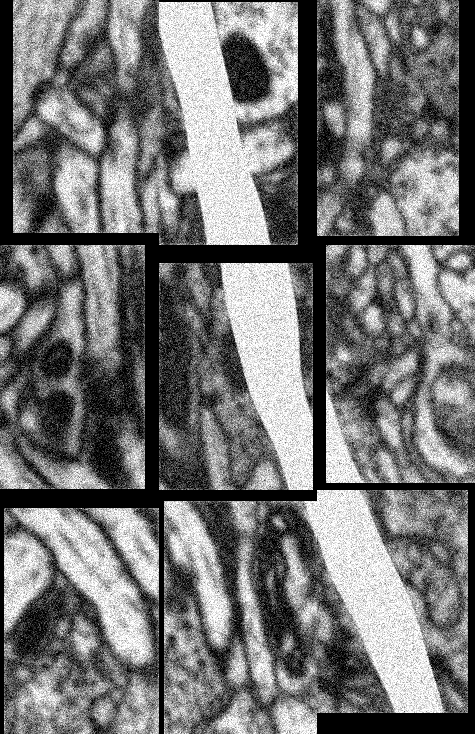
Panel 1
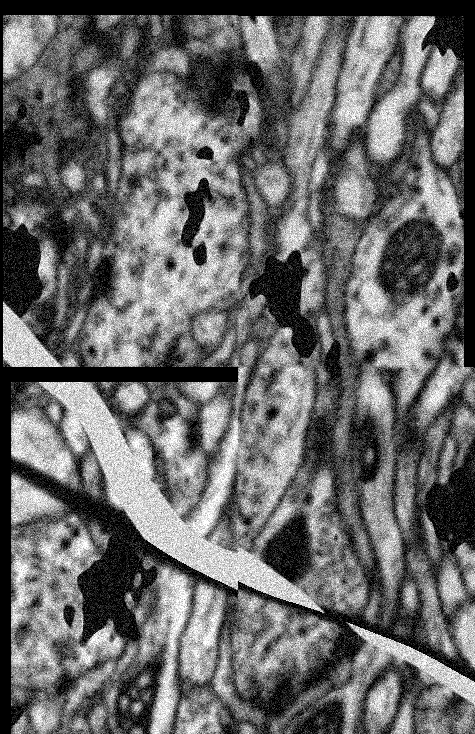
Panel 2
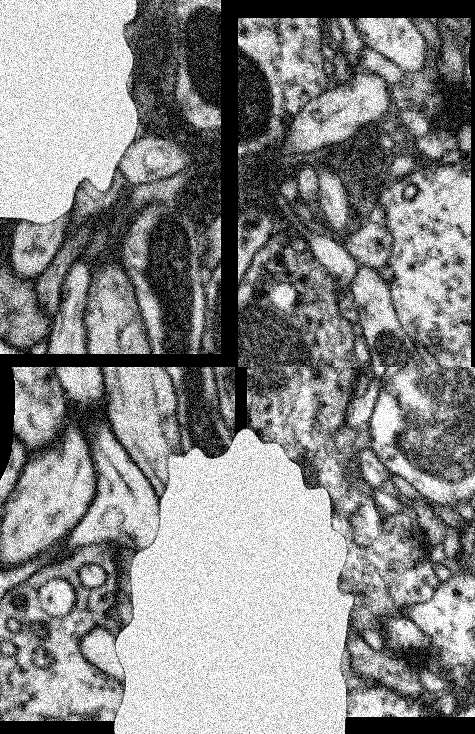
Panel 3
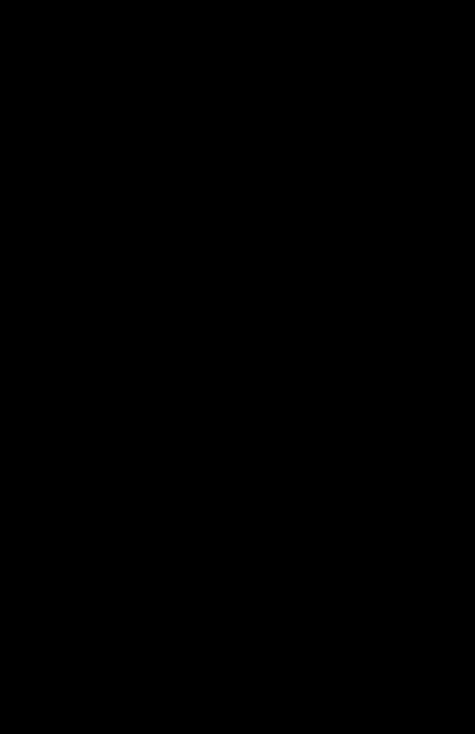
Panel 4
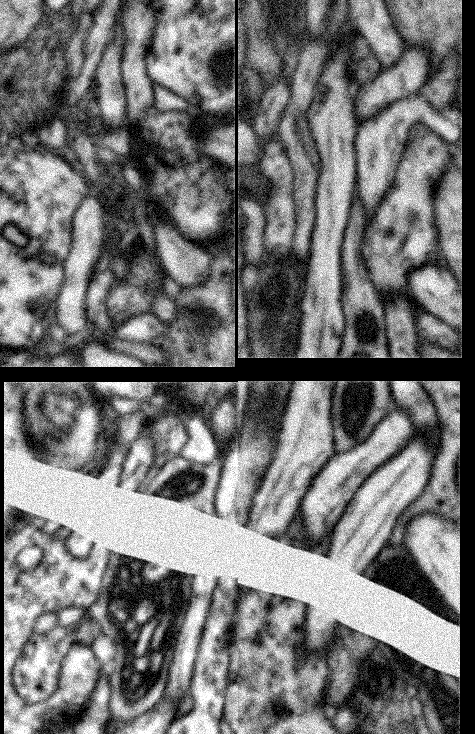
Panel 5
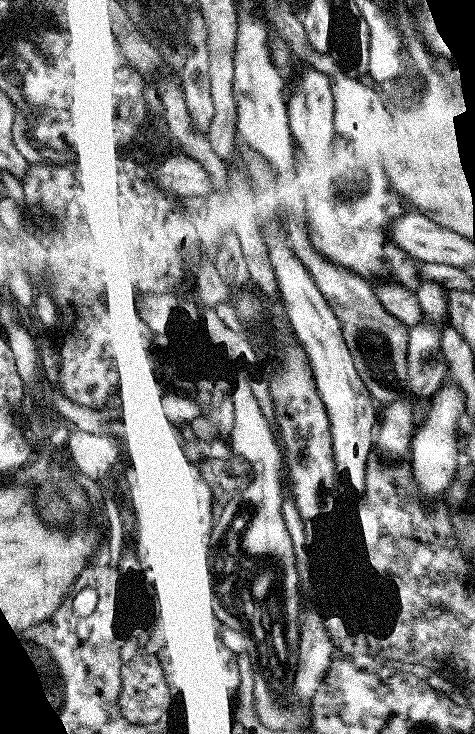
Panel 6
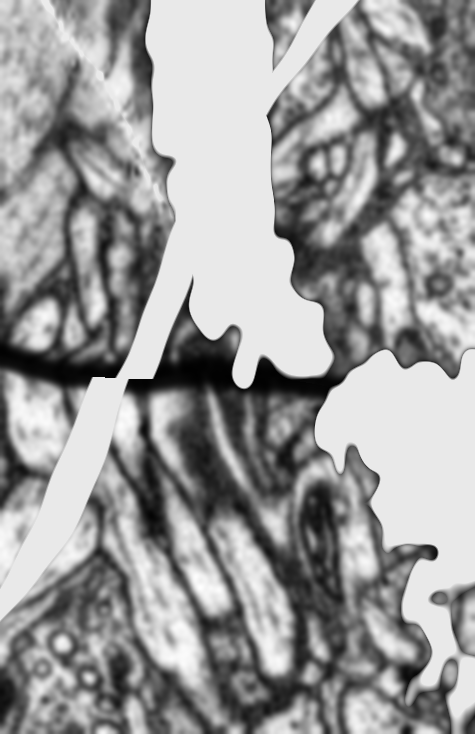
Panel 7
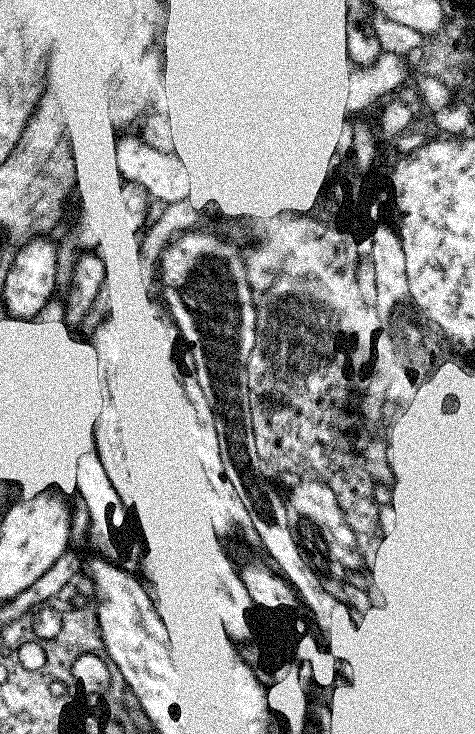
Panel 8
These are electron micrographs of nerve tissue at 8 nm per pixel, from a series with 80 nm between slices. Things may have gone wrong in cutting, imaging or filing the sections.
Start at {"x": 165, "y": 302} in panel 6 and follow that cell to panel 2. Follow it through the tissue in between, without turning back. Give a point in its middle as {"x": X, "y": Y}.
{"x": 207, "y": 328}

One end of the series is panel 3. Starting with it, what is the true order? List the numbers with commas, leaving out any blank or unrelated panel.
3, 8, 7, 1, 5, 6, 2

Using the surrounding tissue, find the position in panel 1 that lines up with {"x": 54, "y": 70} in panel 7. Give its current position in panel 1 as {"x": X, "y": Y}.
{"x": 40, "y": 52}

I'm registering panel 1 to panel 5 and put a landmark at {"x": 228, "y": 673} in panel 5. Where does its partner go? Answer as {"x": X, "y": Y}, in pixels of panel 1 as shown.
{"x": 220, "y": 650}

